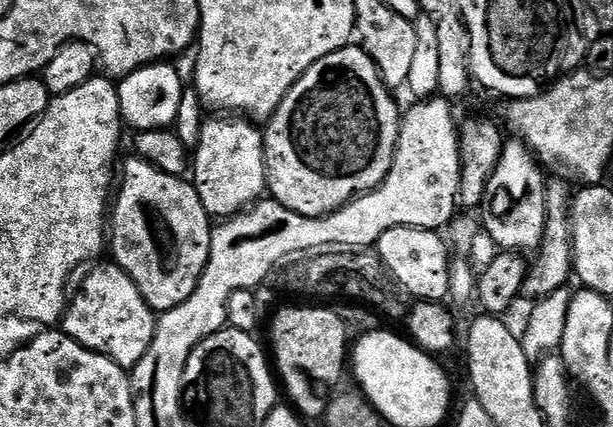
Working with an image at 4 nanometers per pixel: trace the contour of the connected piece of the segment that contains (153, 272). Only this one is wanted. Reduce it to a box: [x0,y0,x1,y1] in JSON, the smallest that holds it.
[108,158,212,314]

